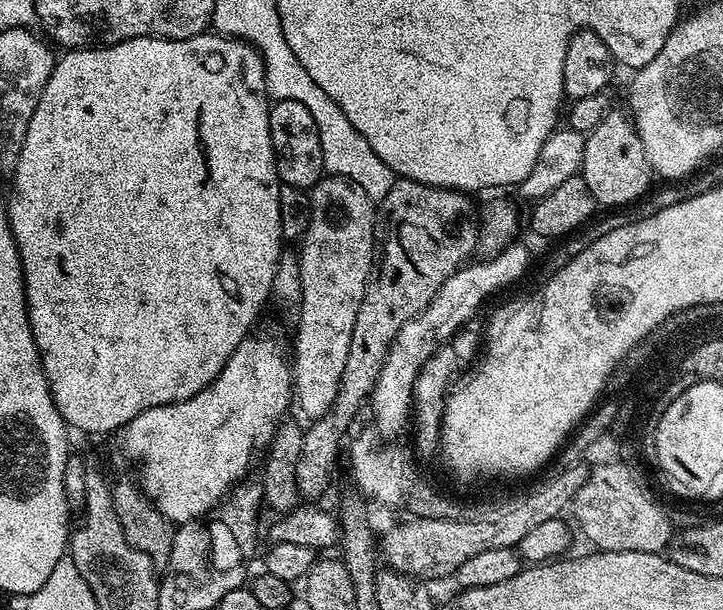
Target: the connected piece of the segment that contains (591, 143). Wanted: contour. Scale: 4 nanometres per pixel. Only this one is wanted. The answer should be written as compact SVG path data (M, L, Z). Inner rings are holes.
M609 110L602 122L598 122L598 126L594 126L594 130L583 137L583 142L578 172L584 177L597 205L627 206L639 201L649 191L648 183L654 180L654 173L648 164L642 138L627 111Z

